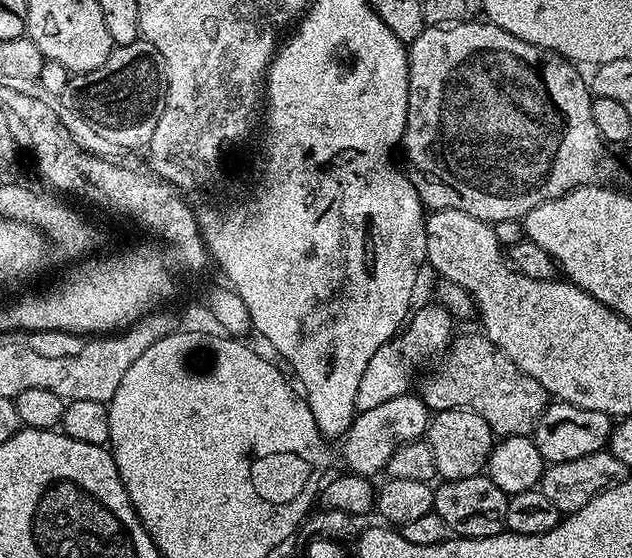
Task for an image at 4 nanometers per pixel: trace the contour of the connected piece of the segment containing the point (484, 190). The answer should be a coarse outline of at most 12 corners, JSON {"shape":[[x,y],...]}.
{"shape":[[487,21],[408,47],[406,174],[495,225],[616,163],[577,64]]}

